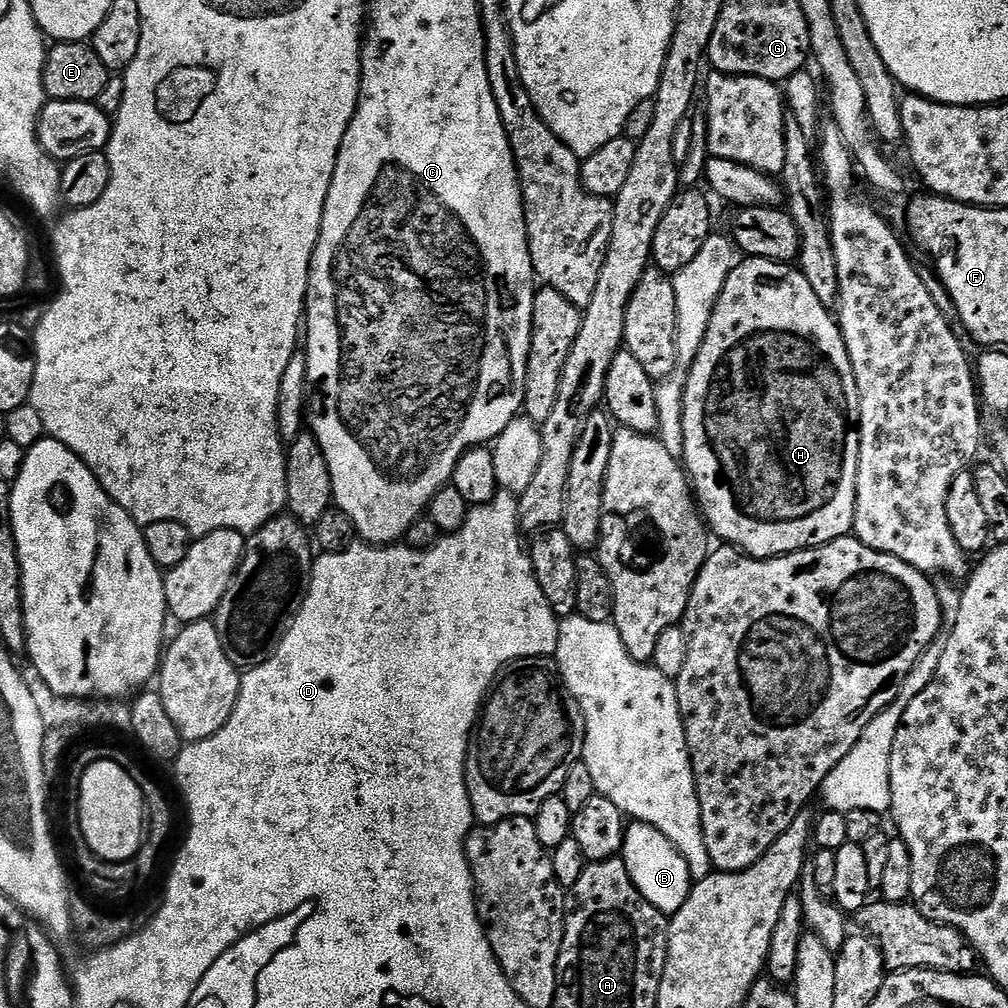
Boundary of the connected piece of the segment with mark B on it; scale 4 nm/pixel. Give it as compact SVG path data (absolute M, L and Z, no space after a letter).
M632 822L625 827L622 859L642 899L659 912L671 914L678 911L692 893L694 881L686 858L661 832L648 824Z

